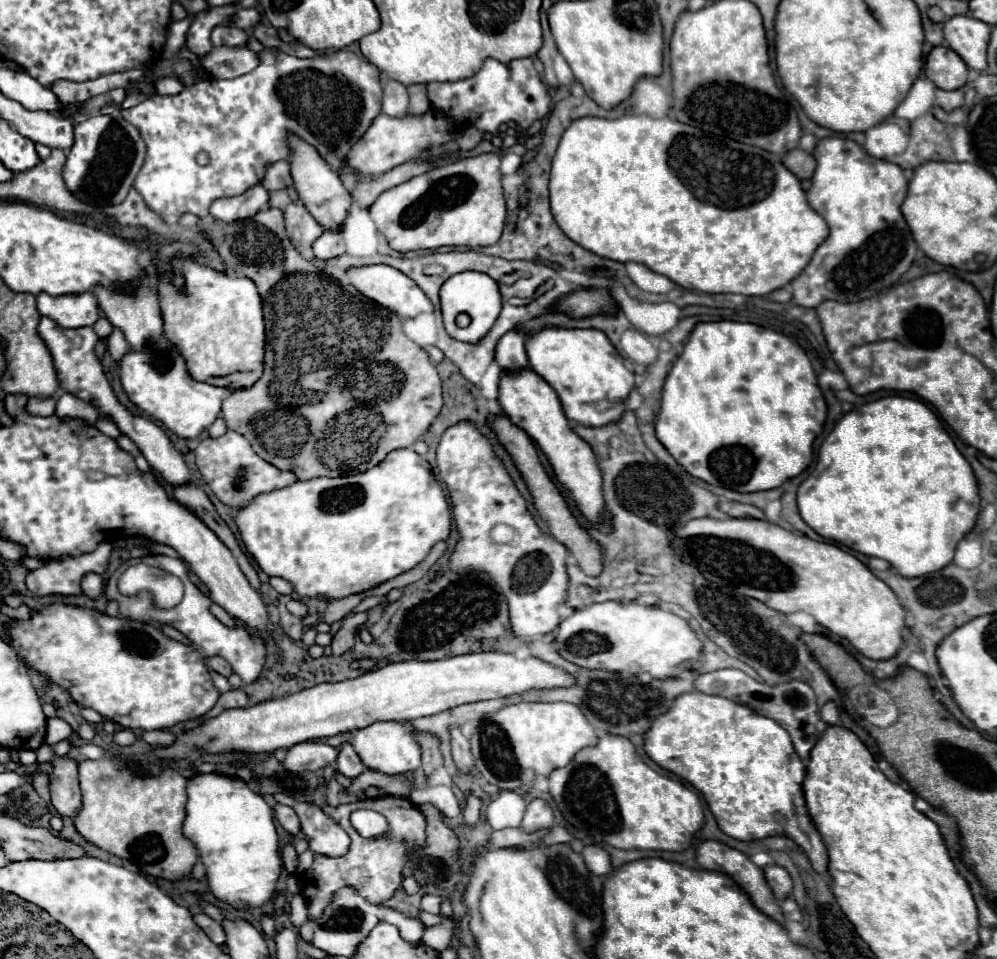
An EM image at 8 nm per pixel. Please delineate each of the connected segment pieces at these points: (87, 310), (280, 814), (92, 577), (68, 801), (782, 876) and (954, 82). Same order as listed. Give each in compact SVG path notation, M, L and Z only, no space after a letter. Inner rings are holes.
M38 294L38 312L42 316L52 318L62 328L84 328L94 326L100 318L98 302L94 294L78 294L78 296L58 296L52 298L48 294Z
M276 804L273 810L275 820L284 830L288 830L290 834L298 834L298 832L300 832L300 820L298 820L296 812L294 812L290 806Z
M86 574L82 578L82 590L90 600L98 600L102 594L102 578L98 574Z
M56 756L52 760L52 774L50 774L50 794L52 806L64 818L76 818L82 808L80 786L78 786L78 766L68 758Z
M766 866L764 868L764 876L766 876L766 882L774 894L776 900L784 900L790 896L792 892L792 880L790 880L790 874L780 868L780 866Z
M936 46L936 50L932 50L926 58L924 72L926 72L926 78L932 80L938 88L958 90L966 84L970 70L954 50Z

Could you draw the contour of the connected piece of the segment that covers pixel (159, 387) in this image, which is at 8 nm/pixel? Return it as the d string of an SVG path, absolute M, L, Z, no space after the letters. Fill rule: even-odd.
M162 336L156 344L146 346L142 352L128 352L120 362L120 380L128 398L146 416L166 426L178 438L194 440L202 430L210 428L220 416L220 404L230 394L224 388L208 386L188 378L184 370L184 358L176 354L176 348Z

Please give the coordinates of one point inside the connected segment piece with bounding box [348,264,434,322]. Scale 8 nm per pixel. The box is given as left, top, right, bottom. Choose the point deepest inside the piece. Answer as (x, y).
(385, 285)

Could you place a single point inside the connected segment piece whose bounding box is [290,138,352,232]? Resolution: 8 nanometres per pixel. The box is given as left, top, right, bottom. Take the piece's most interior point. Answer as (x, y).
(320, 189)

